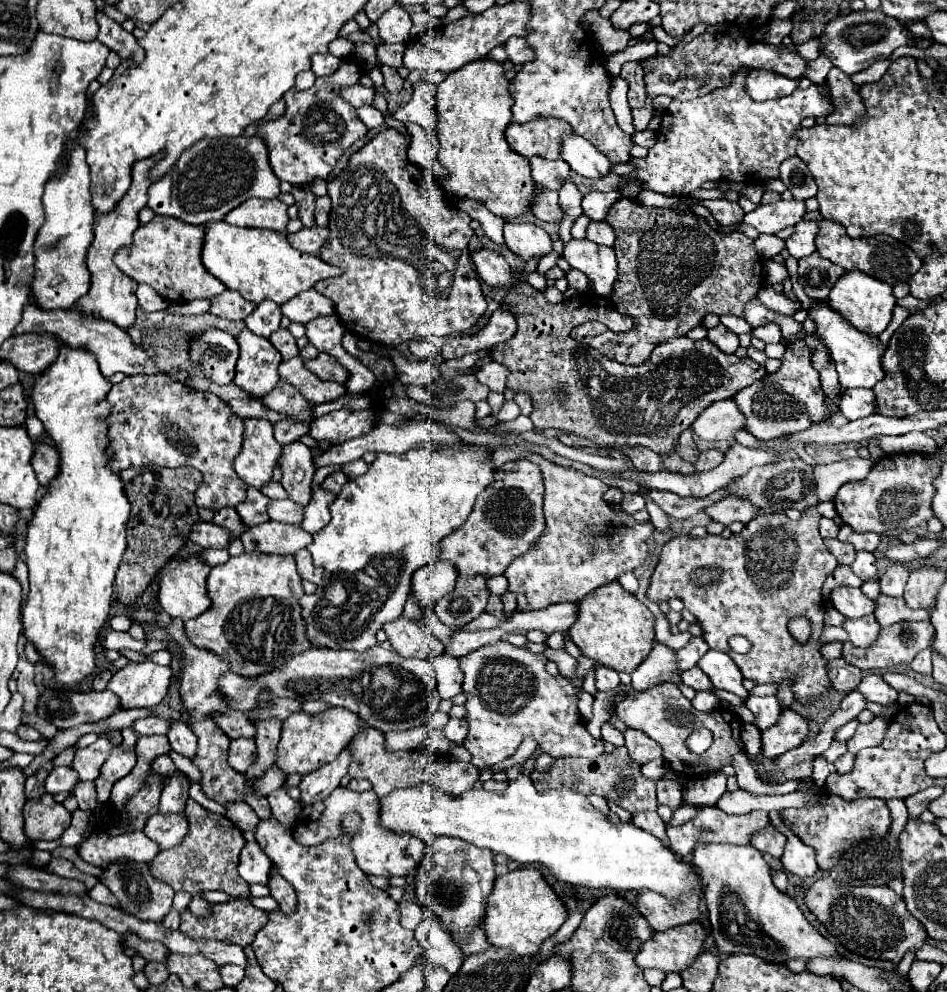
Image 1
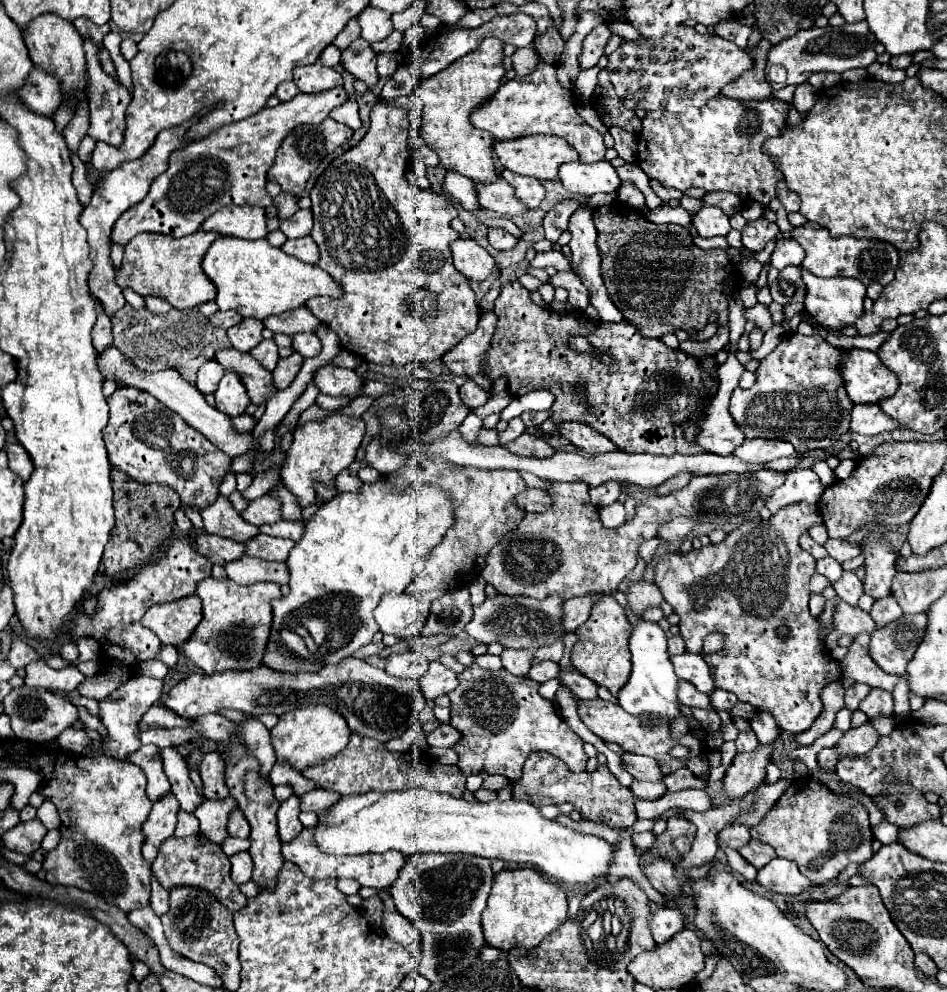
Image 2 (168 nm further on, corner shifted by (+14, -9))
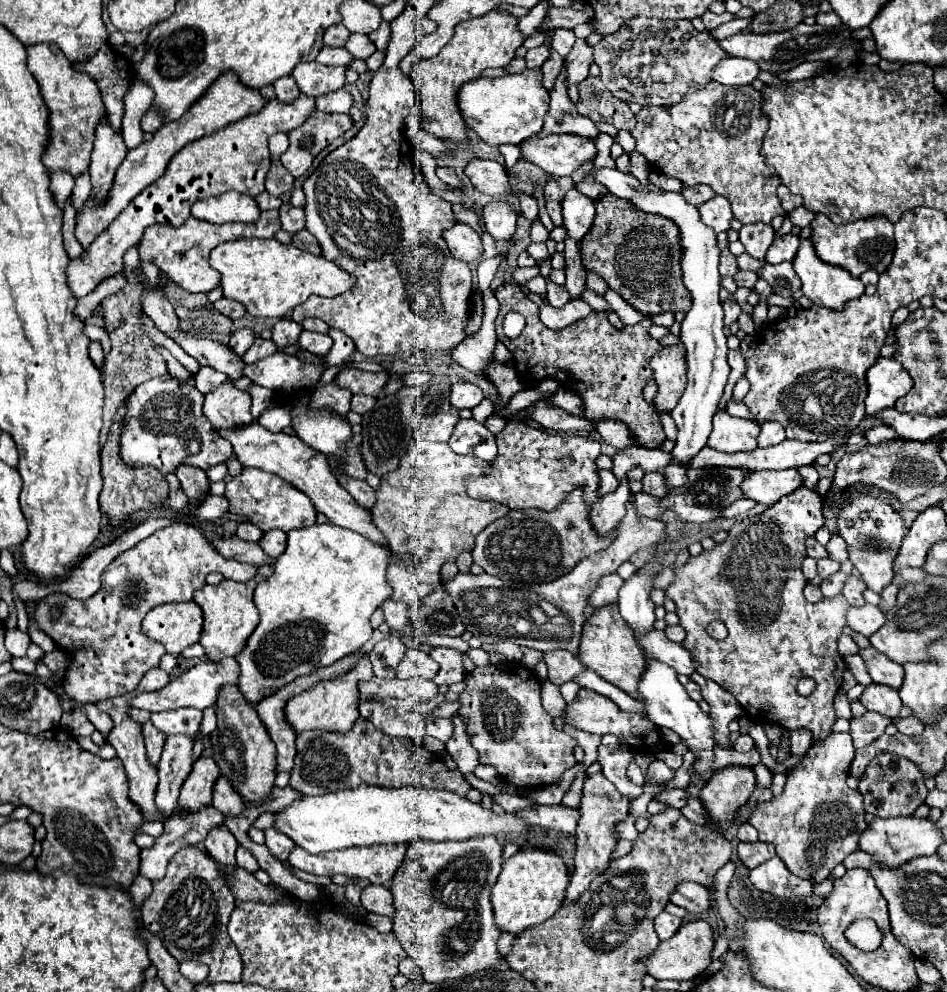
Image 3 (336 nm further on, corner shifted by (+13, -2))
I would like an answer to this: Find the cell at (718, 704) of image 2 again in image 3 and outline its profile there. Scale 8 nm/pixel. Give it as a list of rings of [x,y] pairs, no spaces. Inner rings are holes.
[[[693,672],[693,676],[689,676],[689,678],[699,684],[703,700],[711,706],[711,718],[713,718],[715,732],[717,732],[717,744],[721,748],[731,750],[731,740],[729,740],[729,728],[727,726],[729,726],[731,720],[737,720],[743,714],[743,708],[737,704],[737,700],[725,688],[721,688],[713,680],[707,680],[697,672]]]

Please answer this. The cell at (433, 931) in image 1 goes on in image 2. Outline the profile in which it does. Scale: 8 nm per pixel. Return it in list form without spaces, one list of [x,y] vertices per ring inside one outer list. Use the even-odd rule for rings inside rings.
[[[386,911],[384,913],[384,933],[404,945],[416,959],[420,957],[420,939],[418,939],[418,931],[416,927],[412,927],[412,923],[408,919],[404,919],[404,915],[400,915],[398,911]]]

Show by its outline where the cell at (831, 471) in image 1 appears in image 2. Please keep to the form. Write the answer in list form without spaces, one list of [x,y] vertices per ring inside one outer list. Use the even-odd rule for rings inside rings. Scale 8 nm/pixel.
[[[796,469],[786,475],[786,483],[768,497],[766,505],[772,515],[776,515],[782,507],[792,503],[816,505],[824,489],[826,487],[820,483],[820,477],[812,469]]]

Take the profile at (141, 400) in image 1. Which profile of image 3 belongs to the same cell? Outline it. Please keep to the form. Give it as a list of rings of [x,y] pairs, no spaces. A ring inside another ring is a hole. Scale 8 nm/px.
[[[173,376],[153,378],[139,384],[125,400],[127,414],[121,426],[121,458],[129,466],[153,466],[161,474],[175,472],[179,464],[197,468],[211,468],[219,462],[227,462],[233,456],[229,440],[221,438],[203,416],[203,394],[195,388],[193,378],[181,382]]]

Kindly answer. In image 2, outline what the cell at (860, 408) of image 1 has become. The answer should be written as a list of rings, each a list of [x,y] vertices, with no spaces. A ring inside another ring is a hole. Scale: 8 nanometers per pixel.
[[[856,403],[850,411],[850,431],[862,435],[878,435],[882,431],[898,429],[900,425],[884,415],[876,403]]]

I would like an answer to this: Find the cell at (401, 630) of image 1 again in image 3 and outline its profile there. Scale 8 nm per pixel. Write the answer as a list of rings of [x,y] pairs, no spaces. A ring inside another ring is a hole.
[[[407,650],[401,664],[397,666],[397,678],[433,678],[439,664],[423,650]]]

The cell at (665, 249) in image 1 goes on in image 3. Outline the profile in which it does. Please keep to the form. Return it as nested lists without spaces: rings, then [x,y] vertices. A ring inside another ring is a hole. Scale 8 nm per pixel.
[[[605,194],[603,198],[595,200],[595,210],[597,214],[595,214],[593,226],[579,244],[579,248],[583,246],[581,260],[583,260],[585,270],[597,272],[609,284],[611,290],[619,292],[623,300],[627,300],[635,310],[643,312],[645,316],[653,316],[665,310],[689,312],[691,296],[681,280],[681,244],[679,244],[679,232],[673,220],[637,212],[629,202],[617,200],[617,196],[611,196],[611,194]]]

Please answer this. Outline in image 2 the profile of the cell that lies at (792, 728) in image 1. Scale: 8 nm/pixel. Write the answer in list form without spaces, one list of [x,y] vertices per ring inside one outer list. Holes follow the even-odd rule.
[[[774,743],[758,745],[756,751],[738,753],[724,777],[724,789],[730,799],[740,799],[746,793],[754,791],[756,785],[764,781],[766,767],[774,755]]]

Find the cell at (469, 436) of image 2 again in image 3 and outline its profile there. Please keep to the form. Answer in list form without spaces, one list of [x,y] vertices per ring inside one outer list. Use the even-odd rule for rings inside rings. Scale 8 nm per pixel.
[[[473,418],[471,420],[459,420],[453,436],[449,438],[449,446],[457,454],[477,456],[477,458],[483,458],[487,462],[497,456],[495,454],[497,446],[495,446],[493,434],[483,424],[475,422]]]

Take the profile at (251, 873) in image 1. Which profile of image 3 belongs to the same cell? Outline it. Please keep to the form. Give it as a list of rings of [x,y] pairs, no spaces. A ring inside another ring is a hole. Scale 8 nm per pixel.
[[[243,846],[237,848],[237,864],[239,864],[239,868],[245,868],[251,874],[259,870],[259,864],[257,864],[255,856],[247,848],[243,848]]]

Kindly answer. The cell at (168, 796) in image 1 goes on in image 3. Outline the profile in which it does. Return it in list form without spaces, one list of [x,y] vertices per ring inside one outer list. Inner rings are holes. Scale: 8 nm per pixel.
[[[147,720],[145,724],[141,724],[141,732],[145,736],[145,748],[147,748],[147,758],[151,764],[157,766],[159,758],[161,758],[161,750],[165,744],[165,734],[157,728],[153,728],[153,724]]]

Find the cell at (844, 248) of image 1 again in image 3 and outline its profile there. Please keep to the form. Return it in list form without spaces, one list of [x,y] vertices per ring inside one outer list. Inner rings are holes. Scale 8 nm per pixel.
[[[817,214],[811,222],[813,228],[813,244],[819,258],[827,264],[835,264],[845,268],[851,276],[859,278],[867,270],[877,270],[879,274],[887,270],[891,264],[895,240],[893,240],[893,224],[885,216],[871,216],[865,220],[855,220],[851,224],[833,224],[825,214]]]

